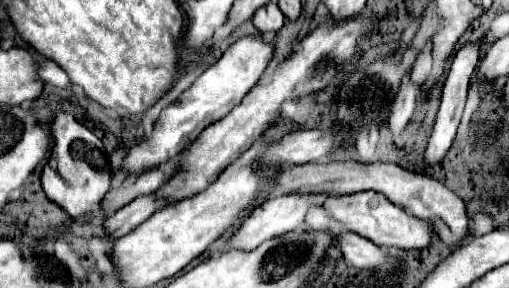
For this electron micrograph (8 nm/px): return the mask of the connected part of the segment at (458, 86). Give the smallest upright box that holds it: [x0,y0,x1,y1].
[423,45,479,165]

